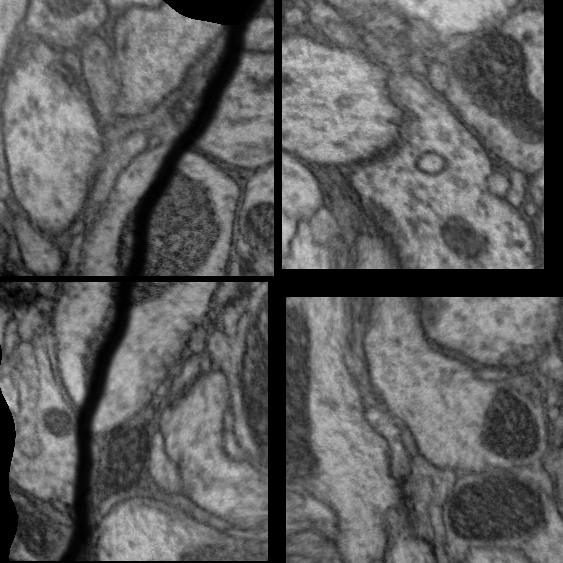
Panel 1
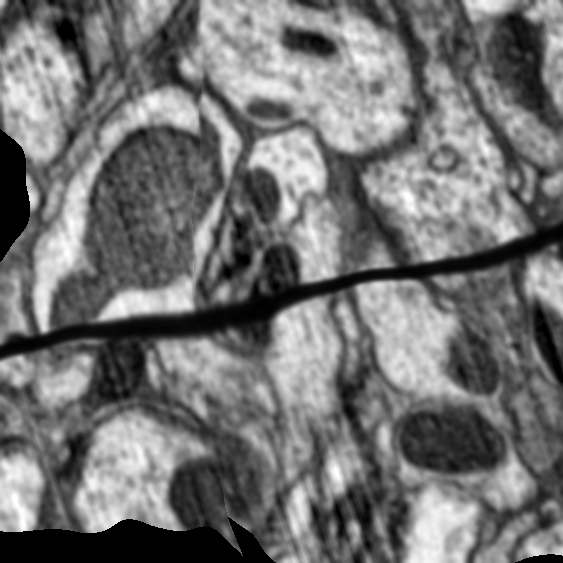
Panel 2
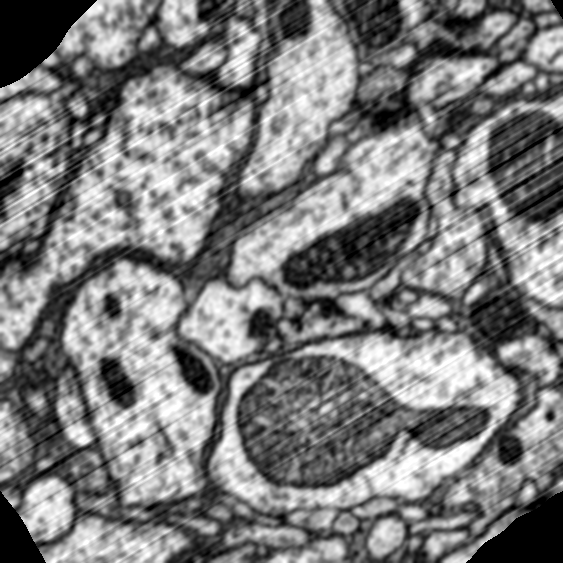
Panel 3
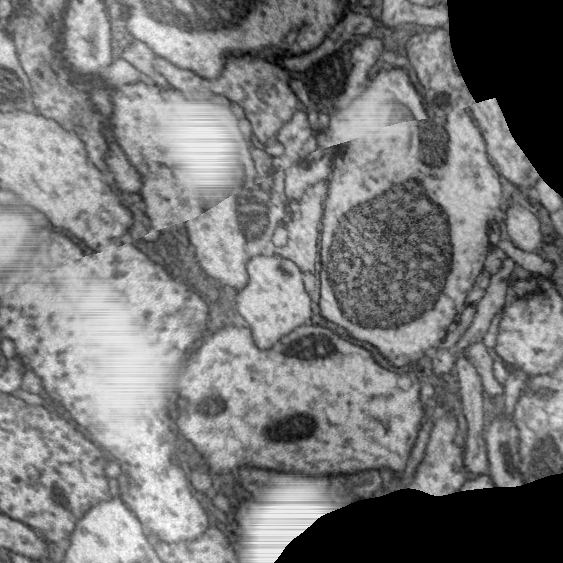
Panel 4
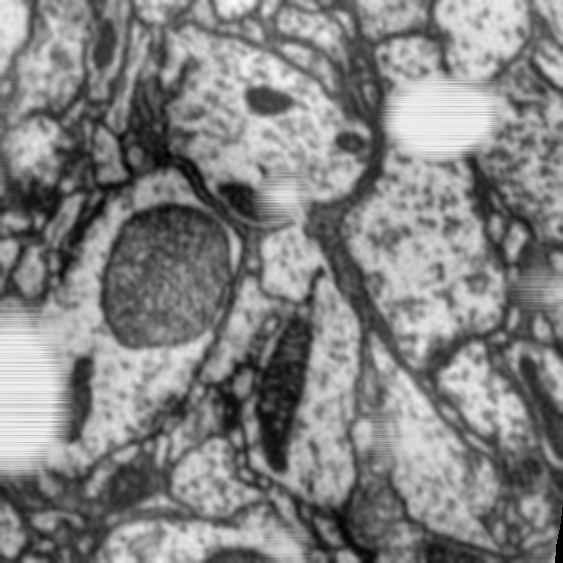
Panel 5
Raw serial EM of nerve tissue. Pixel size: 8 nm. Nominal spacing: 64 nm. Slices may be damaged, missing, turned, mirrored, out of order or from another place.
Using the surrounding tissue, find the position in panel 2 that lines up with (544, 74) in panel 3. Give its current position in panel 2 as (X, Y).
(284, 544)

